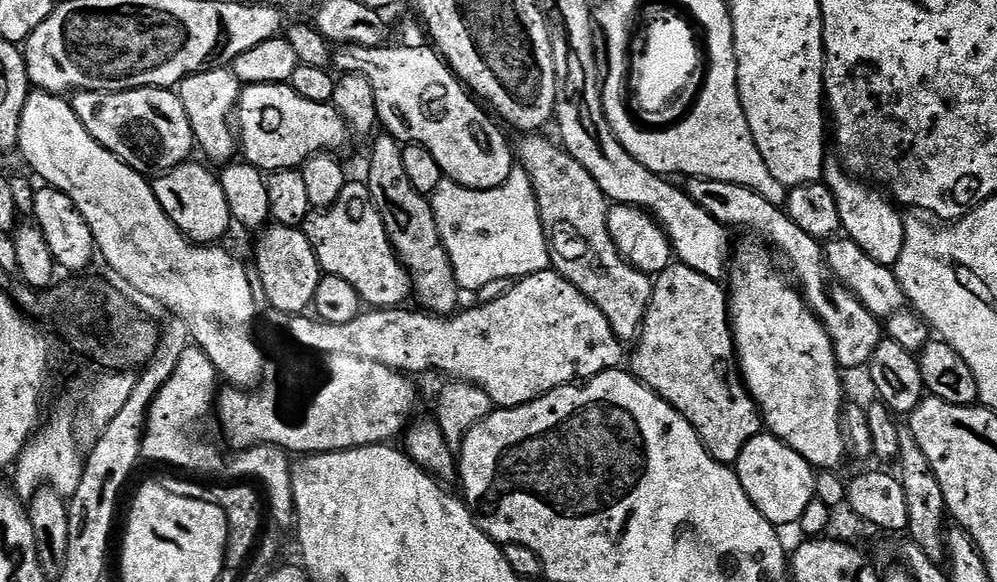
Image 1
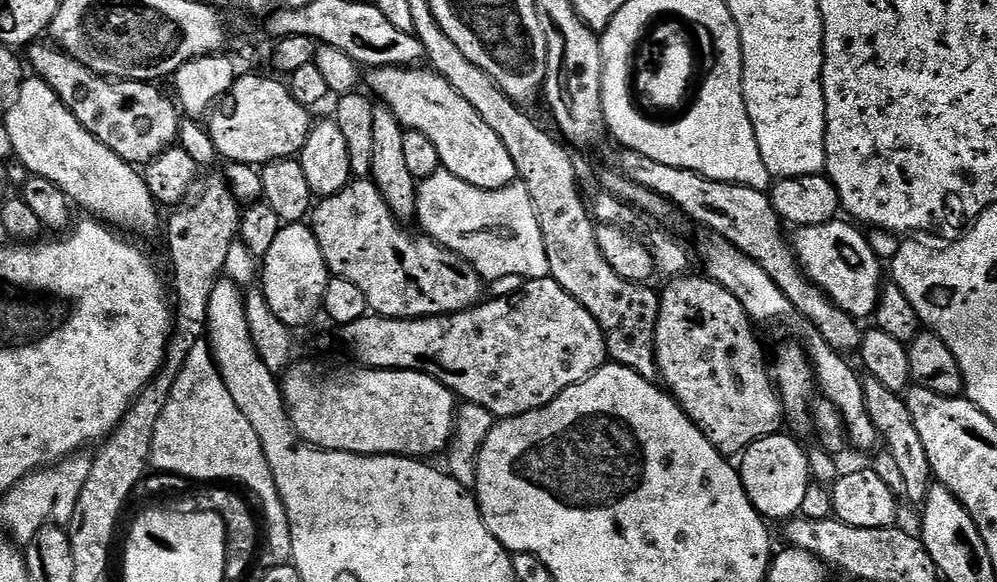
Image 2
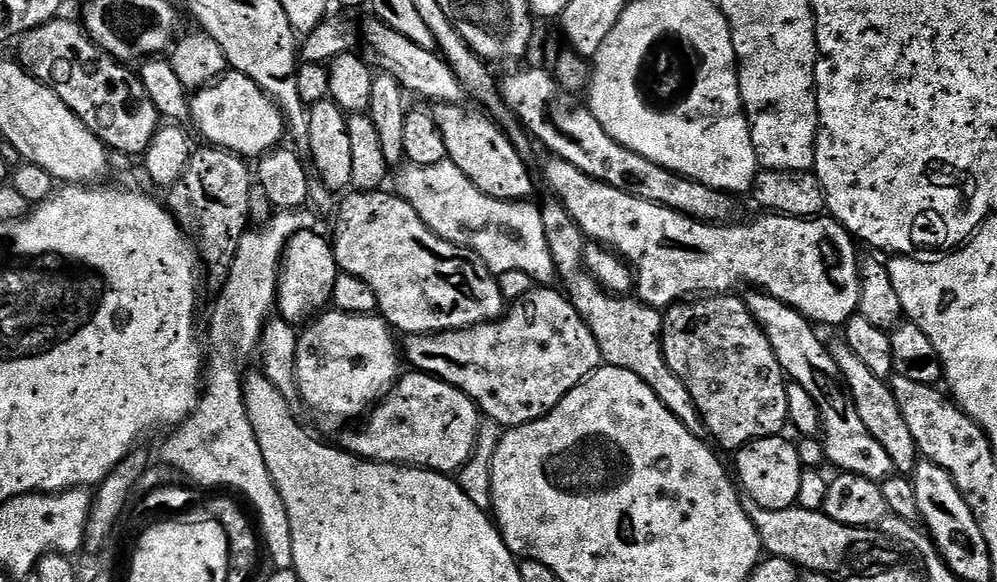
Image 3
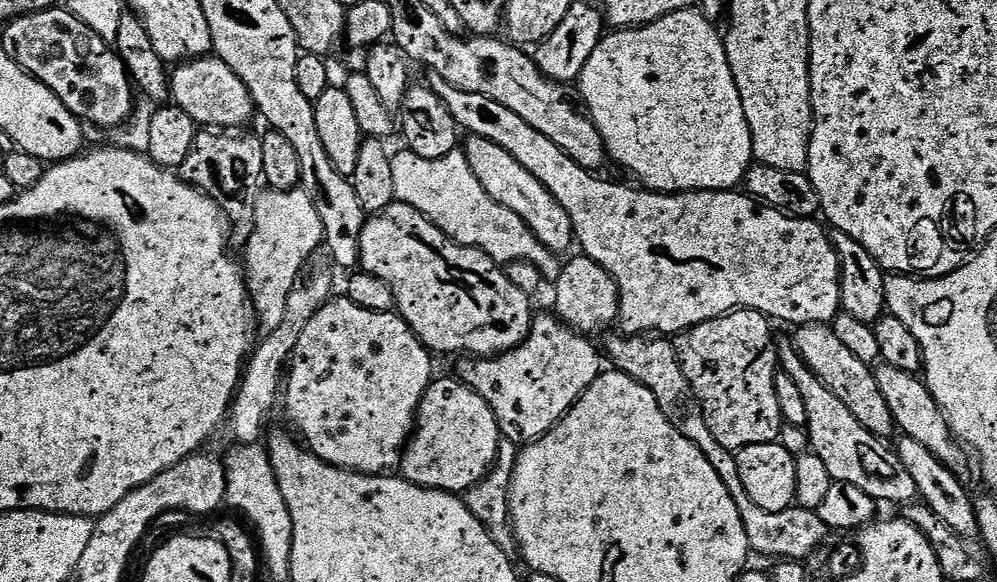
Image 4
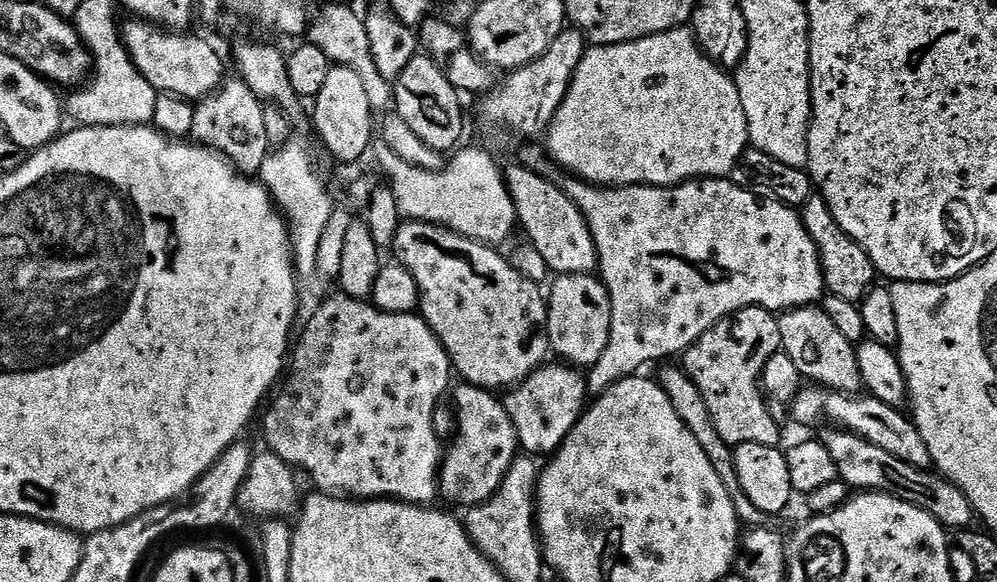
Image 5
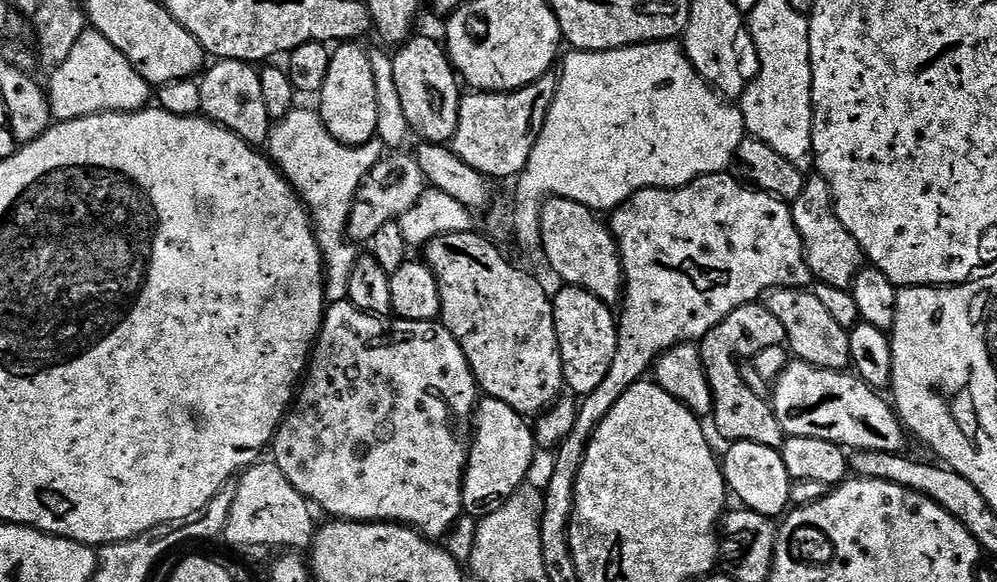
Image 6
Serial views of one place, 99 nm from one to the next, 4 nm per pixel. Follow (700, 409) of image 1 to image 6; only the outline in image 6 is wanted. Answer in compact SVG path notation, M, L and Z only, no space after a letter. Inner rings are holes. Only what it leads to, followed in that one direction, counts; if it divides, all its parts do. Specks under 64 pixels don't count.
M753 302L738 306L718 326L714 326L699 341L700 361L704 364L704 372L710 382L712 391L711 419L716 419L716 428L728 439L728 442L745 440L758 442L762 446L779 449L786 439L778 418L772 413L772 405L748 388L740 368L736 365L736 355L751 358L758 355L766 346L778 346L786 341L786 330L774 314L770 314L767 303Z

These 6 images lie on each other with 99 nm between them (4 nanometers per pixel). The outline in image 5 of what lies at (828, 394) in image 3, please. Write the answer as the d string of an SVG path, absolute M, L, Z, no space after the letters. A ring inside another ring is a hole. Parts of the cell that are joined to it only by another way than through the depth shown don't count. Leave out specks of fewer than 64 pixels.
M828 431L832 432L823 433L822 436L824 445L834 457L840 479L848 485L849 489L887 492L903 496L914 506L929 512L937 522L944 525L945 529L948 530L963 530L973 527L972 504L966 498L966 494L962 494L962 490L952 481L945 480L931 471L910 466L906 462L894 458L894 454L886 454L886 450L874 446L864 437L855 436L853 432Z

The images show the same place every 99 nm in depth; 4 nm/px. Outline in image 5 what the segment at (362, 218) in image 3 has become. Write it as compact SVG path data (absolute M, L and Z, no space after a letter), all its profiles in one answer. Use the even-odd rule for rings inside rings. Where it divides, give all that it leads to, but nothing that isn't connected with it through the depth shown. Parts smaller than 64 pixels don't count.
M408 220L401 223L396 235L395 252L395 259L408 268L410 274L414 274L414 282L418 282L418 286L420 287L419 315L424 317L424 321L430 326L430 330L434 330L434 334L442 342L446 354L452 360L455 375L463 383L473 384L479 388L487 388L489 390L497 390L496 388L508 390L517 384L521 384L526 377L531 376L533 372L537 372L540 368L544 367L550 356L550 345L548 342L548 302L545 293L542 291L541 285L530 282L530 278L522 278L522 274L518 274L518 270L512 268L509 257L505 253L503 256L500 250L497 250L495 247L480 244L476 240L471 240L465 236L459 236L458 233L450 231L449 228L441 228L439 224L425 224L422 220Z

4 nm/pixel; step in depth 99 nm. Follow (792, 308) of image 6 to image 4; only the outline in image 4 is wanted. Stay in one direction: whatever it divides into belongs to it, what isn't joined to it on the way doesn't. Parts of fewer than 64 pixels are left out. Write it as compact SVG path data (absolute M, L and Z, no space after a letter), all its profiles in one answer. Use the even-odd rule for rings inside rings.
M801 324L795 332L794 343L804 363L843 402L846 410L850 410L850 414L854 414L854 418L858 418L858 422L870 430L870 434L888 438L891 432L897 431L890 406L886 406L886 398L882 398L882 390L878 390L875 371L838 339L831 324Z

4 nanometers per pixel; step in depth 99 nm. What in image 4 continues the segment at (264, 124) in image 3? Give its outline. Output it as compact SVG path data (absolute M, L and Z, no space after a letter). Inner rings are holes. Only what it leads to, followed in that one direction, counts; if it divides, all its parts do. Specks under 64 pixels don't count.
M209 54L201 56L199 60L181 62L171 69L171 99L175 107L186 110L190 118L198 126L211 126L216 130L240 130L251 116L254 116L252 95L248 88L226 66L226 62Z

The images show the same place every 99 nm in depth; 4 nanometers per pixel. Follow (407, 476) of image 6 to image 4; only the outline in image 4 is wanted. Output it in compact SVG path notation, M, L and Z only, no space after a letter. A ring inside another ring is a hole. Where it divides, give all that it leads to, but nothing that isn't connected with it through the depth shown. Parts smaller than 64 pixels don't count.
M340 294L340 297L338 296L325 302L307 323L306 330L302 330L302 334L298 337L298 346L294 346L290 363L286 368L286 387L282 392L282 404L288 407L289 422L300 431L301 437L299 436L299 439L303 441L308 451L313 452L319 460L324 460L326 463L339 468L348 468L351 472L388 474L399 465L404 445L408 443L414 431L416 410L420 407L428 385L434 379L434 373L432 373L434 356L395 311L375 312L374 310L366 310L362 306L358 306L353 300L349 300L347 295Z

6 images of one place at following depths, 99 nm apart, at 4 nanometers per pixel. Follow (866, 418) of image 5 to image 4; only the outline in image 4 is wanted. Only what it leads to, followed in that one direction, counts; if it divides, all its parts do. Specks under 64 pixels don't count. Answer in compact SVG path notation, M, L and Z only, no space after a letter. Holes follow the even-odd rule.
M901 435L899 439L900 441L894 444L894 451L900 457L902 466L910 470L910 478L914 478L919 499L965 542L979 541L976 505L973 497L968 497L968 492L964 489L965 481L955 476L937 456L930 454L930 450L922 446L922 442L914 442L914 438L905 435Z

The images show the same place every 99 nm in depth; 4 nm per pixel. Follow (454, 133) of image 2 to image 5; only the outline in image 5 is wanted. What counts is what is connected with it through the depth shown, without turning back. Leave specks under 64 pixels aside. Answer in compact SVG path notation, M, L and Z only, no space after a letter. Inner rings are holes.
M515 166L506 172L508 192L512 195L512 200L516 204L516 219L519 227L524 228L527 243L534 245L542 253L542 258L546 258L546 266L553 273L565 276L566 274L592 274L597 271L598 261L596 259L596 247L594 238L590 234L590 226L578 210L575 202L564 193L563 187L559 183L551 184L547 175L539 172L531 172L523 166Z

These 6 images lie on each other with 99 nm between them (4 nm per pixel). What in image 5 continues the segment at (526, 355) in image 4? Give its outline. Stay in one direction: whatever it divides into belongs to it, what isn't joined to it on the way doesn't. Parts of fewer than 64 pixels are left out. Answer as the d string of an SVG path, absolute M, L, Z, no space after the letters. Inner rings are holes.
M564 362L552 363L545 363L543 368L540 368L537 372L533 372L531 376L526 377L521 384L515 385L503 397L504 408L510 414L510 422L514 422L514 430L520 439L520 448L527 455L537 458L551 457L553 452L557 452L564 445L564 439L568 437L572 427L584 415L586 405L590 400L588 381L581 369L575 366L569 366Z

